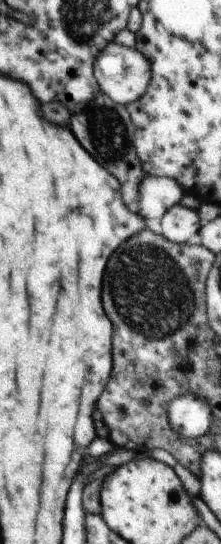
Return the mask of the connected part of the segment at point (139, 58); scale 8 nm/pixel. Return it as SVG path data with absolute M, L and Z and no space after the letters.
M115 42L107 44L93 63L93 72L99 84L99 90L111 100L126 106L139 100L145 92L151 78L151 65L137 49L127 48Z

